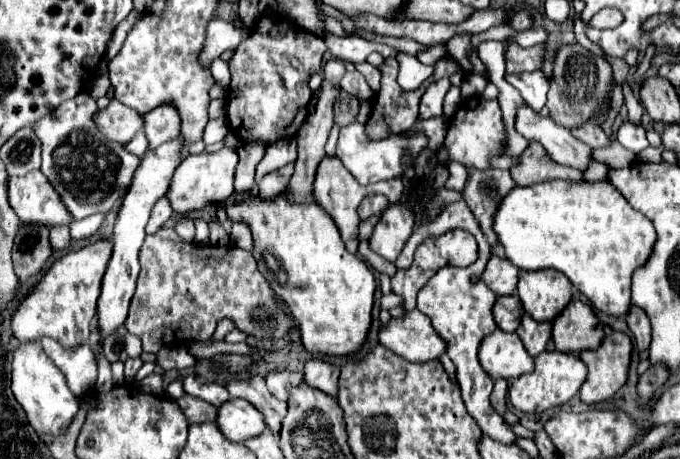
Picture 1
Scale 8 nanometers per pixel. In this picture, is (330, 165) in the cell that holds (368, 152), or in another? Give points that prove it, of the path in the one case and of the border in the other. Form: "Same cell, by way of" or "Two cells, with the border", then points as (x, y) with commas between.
Two cells, with the border (335, 155), (340, 158), (345, 168), (351, 173), (351, 176), (363, 186), (395, 179), (396, 177), (403, 179), (407, 185)

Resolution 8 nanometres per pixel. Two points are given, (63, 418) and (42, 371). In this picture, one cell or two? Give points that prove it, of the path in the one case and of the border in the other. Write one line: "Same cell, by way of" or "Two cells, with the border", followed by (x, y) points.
Same cell, by way of (56, 402)

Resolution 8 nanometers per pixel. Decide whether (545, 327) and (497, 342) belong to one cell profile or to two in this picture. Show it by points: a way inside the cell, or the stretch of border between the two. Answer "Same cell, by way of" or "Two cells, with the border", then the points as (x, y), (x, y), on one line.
Two cells, with the border (516, 331), (516, 333), (519, 335), (520, 341), (523, 341), (524, 349), (527, 349), (527, 352), (532, 357), (534, 357)

